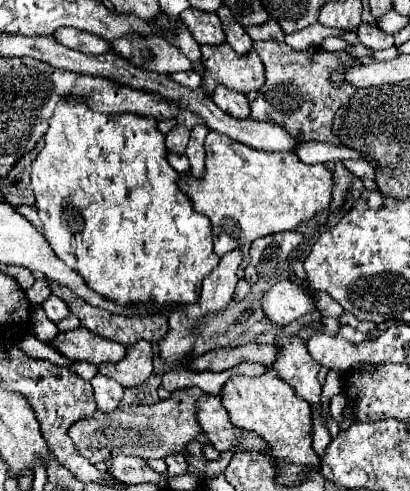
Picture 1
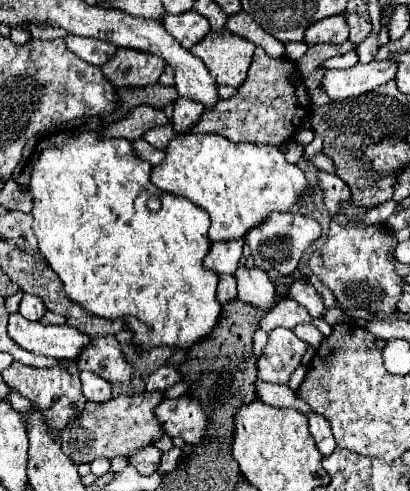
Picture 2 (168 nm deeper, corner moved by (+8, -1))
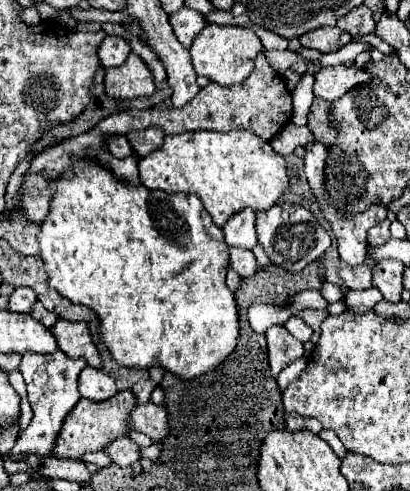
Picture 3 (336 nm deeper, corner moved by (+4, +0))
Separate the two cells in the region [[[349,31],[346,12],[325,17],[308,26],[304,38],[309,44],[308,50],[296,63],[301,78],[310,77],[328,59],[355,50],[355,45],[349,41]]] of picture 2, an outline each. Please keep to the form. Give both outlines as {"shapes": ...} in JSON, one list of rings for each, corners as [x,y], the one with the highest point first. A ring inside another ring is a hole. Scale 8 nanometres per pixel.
{"shapes":[[[[346,12],[325,17],[311,24],[305,31],[305,43],[309,46],[315,44],[341,44],[349,40],[350,26],[346,20]]],[[[349,40],[341,44],[323,43],[308,46],[308,50],[304,53],[304,56],[296,63],[299,74],[301,74],[301,78],[306,79],[307,77],[310,77],[316,69],[322,67],[328,59],[349,53],[353,50],[355,50],[355,45]]]]}

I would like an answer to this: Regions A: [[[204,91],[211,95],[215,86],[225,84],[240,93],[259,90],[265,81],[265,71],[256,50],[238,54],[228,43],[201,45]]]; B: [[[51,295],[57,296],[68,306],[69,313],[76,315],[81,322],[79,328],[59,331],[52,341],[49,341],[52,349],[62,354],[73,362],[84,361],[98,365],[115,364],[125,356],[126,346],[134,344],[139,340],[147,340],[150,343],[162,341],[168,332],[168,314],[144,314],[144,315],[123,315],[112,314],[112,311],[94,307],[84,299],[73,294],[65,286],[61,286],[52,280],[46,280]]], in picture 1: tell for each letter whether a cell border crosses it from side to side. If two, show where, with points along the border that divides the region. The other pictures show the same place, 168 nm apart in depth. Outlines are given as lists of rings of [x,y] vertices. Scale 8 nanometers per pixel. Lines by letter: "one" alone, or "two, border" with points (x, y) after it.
A: one
B: two, border (80, 325), (83, 325), (93, 333), (122, 343), (125, 346)

